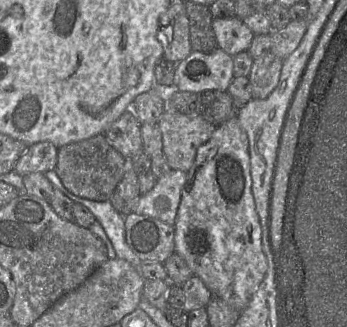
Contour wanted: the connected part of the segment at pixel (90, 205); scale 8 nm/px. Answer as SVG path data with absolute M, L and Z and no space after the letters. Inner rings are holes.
M50 170L44 173L47 179L57 187L63 194L76 203L86 206L103 226L107 236L111 240L116 255L131 263L140 271L143 262L129 247L125 238L125 216L118 212L110 200L95 201L77 196L70 192L62 183L57 172Z

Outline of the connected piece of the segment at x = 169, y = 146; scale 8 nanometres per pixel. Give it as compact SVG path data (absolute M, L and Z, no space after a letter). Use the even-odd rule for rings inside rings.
M168 107L158 125L169 167L185 172L192 167L197 149L210 139L216 128L200 115L185 115Z

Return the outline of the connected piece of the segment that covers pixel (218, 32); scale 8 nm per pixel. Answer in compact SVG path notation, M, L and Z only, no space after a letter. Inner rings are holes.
M239 17L213 18L213 29L218 48L231 56L247 51L255 36Z

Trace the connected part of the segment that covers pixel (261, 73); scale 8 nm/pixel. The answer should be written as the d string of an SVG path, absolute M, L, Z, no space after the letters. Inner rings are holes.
M272 51L254 59L249 74L253 98L264 99L275 89L281 75L283 60Z

